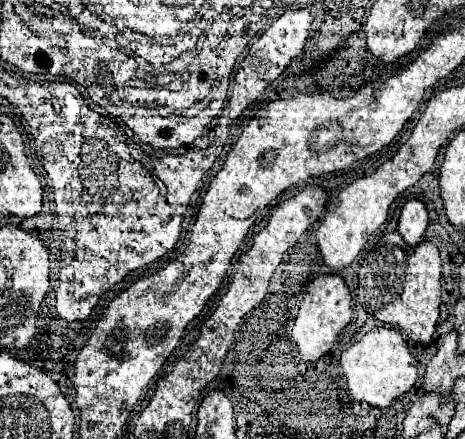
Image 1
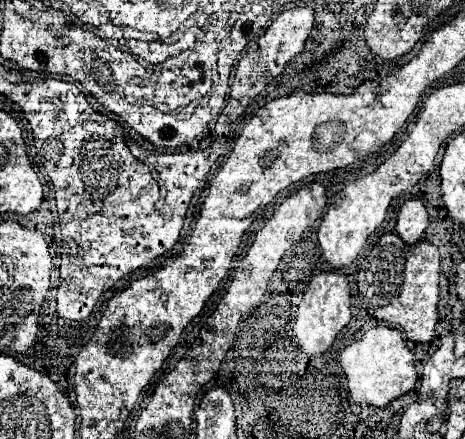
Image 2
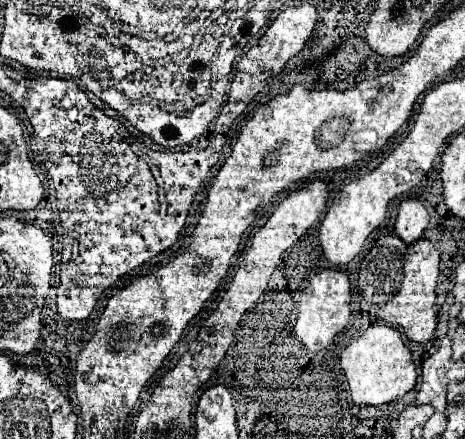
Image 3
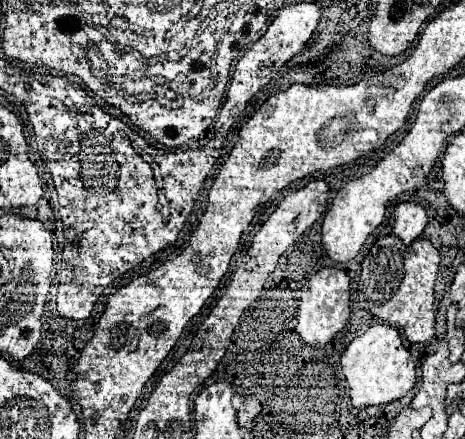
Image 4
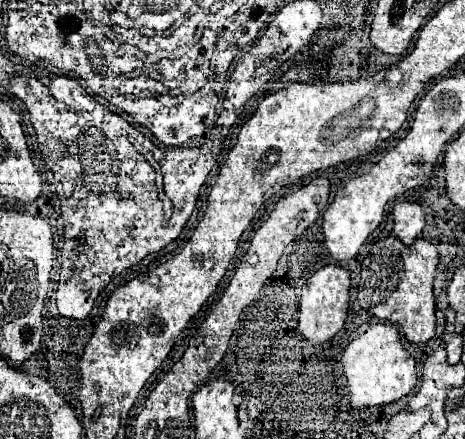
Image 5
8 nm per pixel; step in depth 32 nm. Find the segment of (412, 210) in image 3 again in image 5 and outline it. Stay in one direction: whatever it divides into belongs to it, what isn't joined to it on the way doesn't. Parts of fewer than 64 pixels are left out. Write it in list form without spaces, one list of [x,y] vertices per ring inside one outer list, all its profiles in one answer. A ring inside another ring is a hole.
[[[400,202],[394,208],[394,234],[404,244],[412,244],[424,228],[424,210],[418,204]]]

